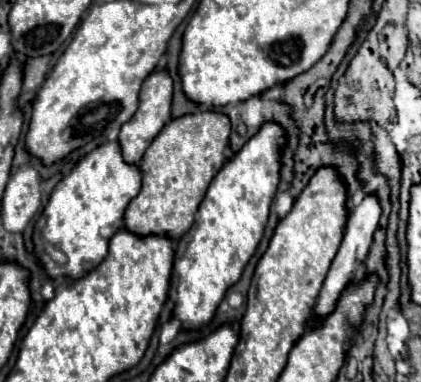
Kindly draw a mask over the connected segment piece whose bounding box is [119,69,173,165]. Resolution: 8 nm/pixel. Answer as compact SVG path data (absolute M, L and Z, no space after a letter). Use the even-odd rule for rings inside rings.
M159 69L155 73L151 73L143 87L141 87L141 95L139 95L139 109L135 111L135 115L121 127L119 131L119 143L123 149L123 159L127 163L139 163L143 153L147 151L149 143L159 135L159 131L165 127L165 123L171 119L171 99L173 99L173 79L169 75L167 69Z

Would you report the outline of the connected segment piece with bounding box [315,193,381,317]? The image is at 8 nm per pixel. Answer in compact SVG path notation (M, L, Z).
M369 193L363 197L363 201L353 209L353 217L347 219L347 225L345 225L345 237L341 241L341 247L331 263L331 269L327 273L327 279L319 291L319 299L317 299L317 305L315 305L315 315L317 317L325 317L329 315L329 311L333 311L335 303L337 303L337 295L341 293L341 287L345 287L345 283L351 283L351 281L357 281L359 275L361 275L361 269L363 269L363 261L367 259L369 255L369 247L373 243L373 233L379 225L379 217L381 217L381 203L379 203L379 197L375 193Z

